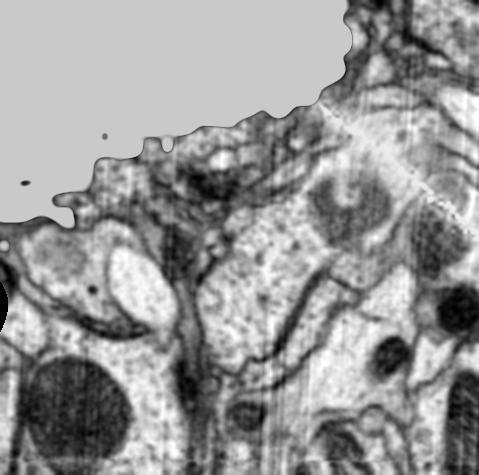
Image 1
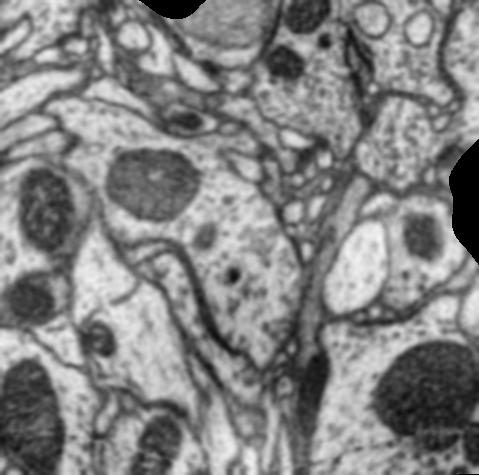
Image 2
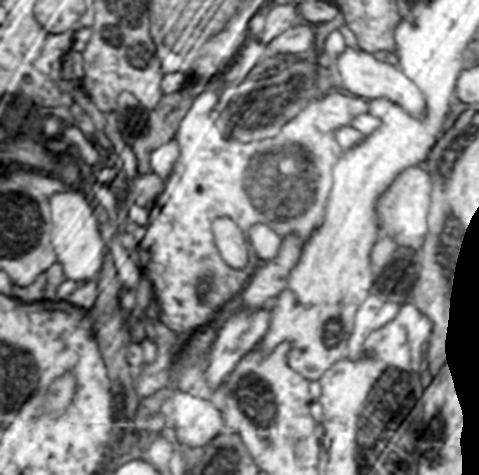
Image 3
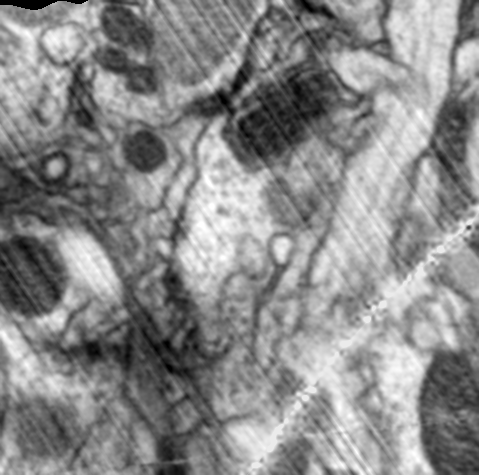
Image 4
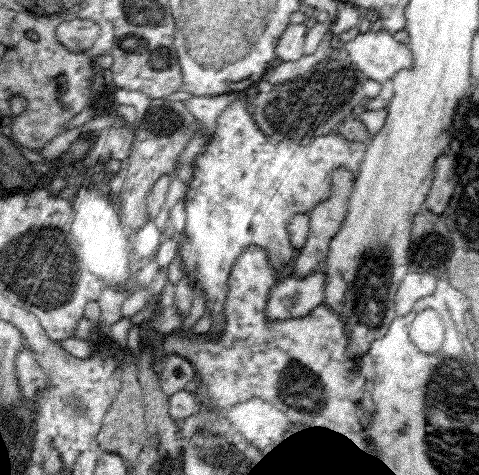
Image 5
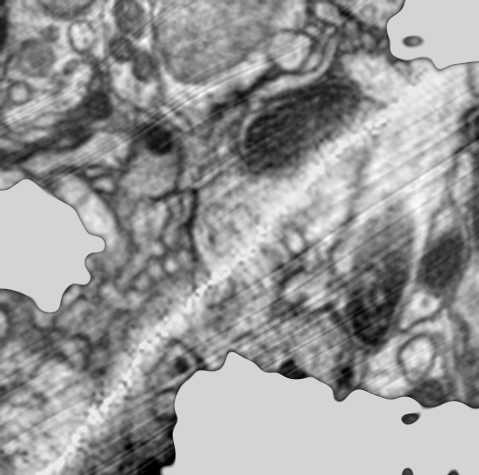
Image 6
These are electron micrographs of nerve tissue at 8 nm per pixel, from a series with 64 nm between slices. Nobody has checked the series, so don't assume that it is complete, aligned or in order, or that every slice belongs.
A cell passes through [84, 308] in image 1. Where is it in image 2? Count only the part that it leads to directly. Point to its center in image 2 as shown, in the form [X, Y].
[421, 238]

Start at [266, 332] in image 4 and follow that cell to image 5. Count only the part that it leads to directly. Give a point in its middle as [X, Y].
[290, 300]

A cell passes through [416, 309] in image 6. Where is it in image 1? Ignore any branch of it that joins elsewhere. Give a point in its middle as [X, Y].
[434, 353]

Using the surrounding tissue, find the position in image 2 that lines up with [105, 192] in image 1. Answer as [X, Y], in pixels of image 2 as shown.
[381, 167]

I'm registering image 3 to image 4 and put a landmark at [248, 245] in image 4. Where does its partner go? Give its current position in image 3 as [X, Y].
[225, 230]

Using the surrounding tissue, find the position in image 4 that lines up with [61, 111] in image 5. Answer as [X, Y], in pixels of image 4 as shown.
[39, 123]

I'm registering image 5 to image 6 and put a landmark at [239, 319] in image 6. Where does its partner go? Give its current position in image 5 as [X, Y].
[230, 324]

